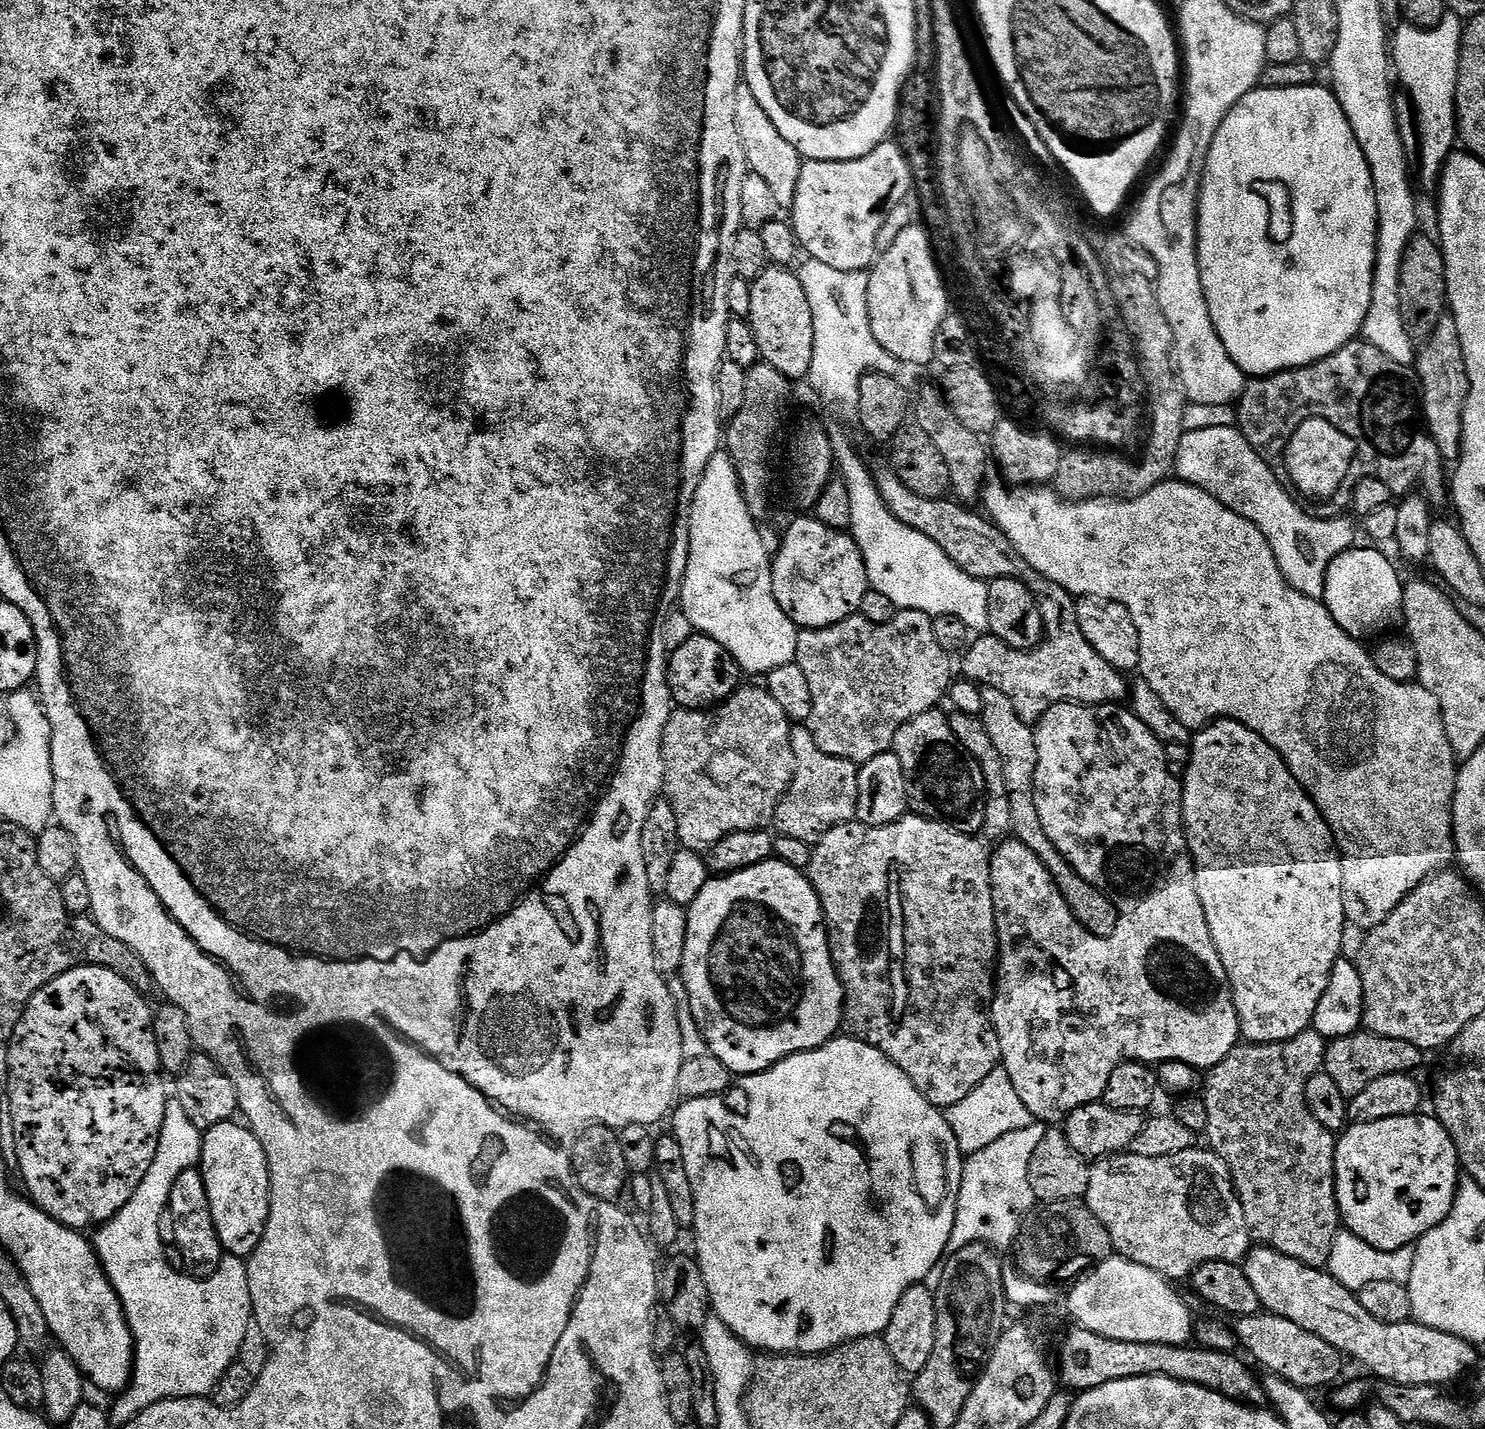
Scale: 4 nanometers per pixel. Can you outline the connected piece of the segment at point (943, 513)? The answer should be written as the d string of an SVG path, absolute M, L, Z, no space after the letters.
M869 459L867 465L878 486L878 494L882 494L882 502L886 502L890 512L903 524L935 540L936 545L972 577L987 582L1012 576L1023 581L1038 602L1039 613L1044 619L1044 641L1027 652L1024 646L1007 644L997 636L977 635L976 641L963 649L963 675L967 679L976 681L984 688L1002 690L1002 694L1014 702L1016 713L1022 717L1027 717L1028 712L1034 711L1036 707L1039 709L1045 702L1049 705L1071 702L1095 706L1120 704L1129 699L1130 684L1125 673L1106 662L1106 658L1102 658L1102 654L1098 654L1098 650L1086 642L1082 626L1078 626L1076 600L1072 593L1030 567L1013 548L1004 531L996 527L987 515L979 511L971 512L968 509L971 507L952 498L935 500L914 494L914 490L910 490L910 486L898 478L887 459Z

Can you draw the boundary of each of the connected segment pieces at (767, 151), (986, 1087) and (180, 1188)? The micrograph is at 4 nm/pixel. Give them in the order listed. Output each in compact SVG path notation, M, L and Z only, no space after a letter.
M741 82L736 87L734 114L736 115L736 129L748 159L749 169L756 172L758 178L762 178L770 185L770 190L774 190L774 198L777 202L790 202L798 186L798 174L802 163L800 151L790 146L790 142L782 138L782 134L778 134L774 122L770 122L766 110L758 106L758 98L754 98L750 86L746 83Z
M997 1066L988 1076L954 1106L946 1110L950 1130L954 1130L956 1141L961 1152L971 1154L990 1146L1002 1134L1017 1132L1023 1128L1032 1128L1034 1117L1031 1110L1018 1098L1018 1090L1014 1090L1014 1082L1004 1073L1003 1067Z
M199 1167L183 1168L173 1182L166 1205L167 1215L172 1218L171 1239L176 1239L176 1248L184 1259L183 1267L189 1273L207 1278L216 1271L216 1267L224 1259L226 1253L214 1226L214 1218L210 1210L210 1198L206 1198L204 1175Z

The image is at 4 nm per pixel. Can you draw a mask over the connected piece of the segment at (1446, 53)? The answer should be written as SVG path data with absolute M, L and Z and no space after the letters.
M1445 14L1433 28L1419 28L1407 22L1400 26L1392 40L1392 60L1404 83L1403 91L1411 97L1412 109L1416 112L1420 184L1426 191L1435 193L1440 187L1444 161L1458 142L1456 83L1460 69L1462 20L1455 14Z

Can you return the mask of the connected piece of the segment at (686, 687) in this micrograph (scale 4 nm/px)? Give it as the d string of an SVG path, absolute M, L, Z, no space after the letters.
M703 634L689 635L688 640L668 656L668 689L672 692L673 701L681 708L703 708L719 704L741 687L741 673L728 673L731 668L734 668L732 655L717 640Z

